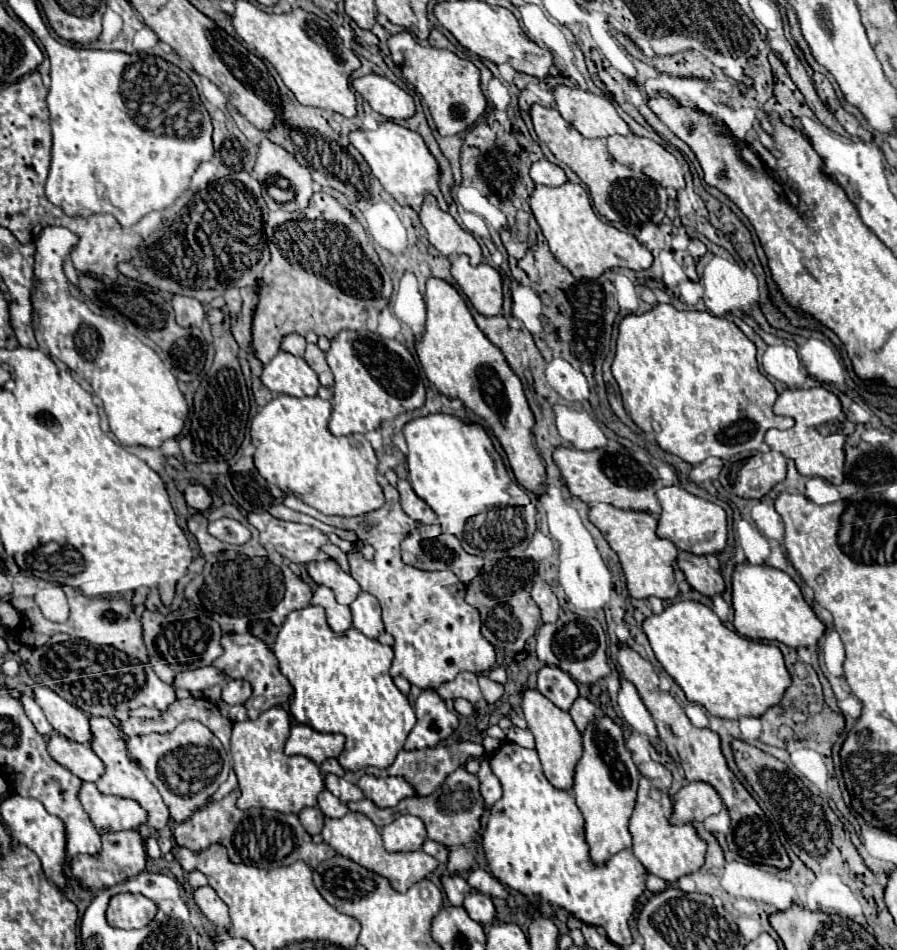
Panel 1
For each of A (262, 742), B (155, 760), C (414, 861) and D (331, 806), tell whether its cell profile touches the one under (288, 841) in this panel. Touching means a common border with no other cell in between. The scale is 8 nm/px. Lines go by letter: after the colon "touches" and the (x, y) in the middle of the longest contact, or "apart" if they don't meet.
A: touches (260, 808)
B: touches (191, 815)
C: touches (331, 846)
D: apart

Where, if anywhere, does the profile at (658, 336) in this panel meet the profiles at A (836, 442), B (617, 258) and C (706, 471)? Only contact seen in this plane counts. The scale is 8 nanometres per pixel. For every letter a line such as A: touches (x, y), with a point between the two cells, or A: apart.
A: touches (779, 414)
B: apart
C: touches (707, 458)

